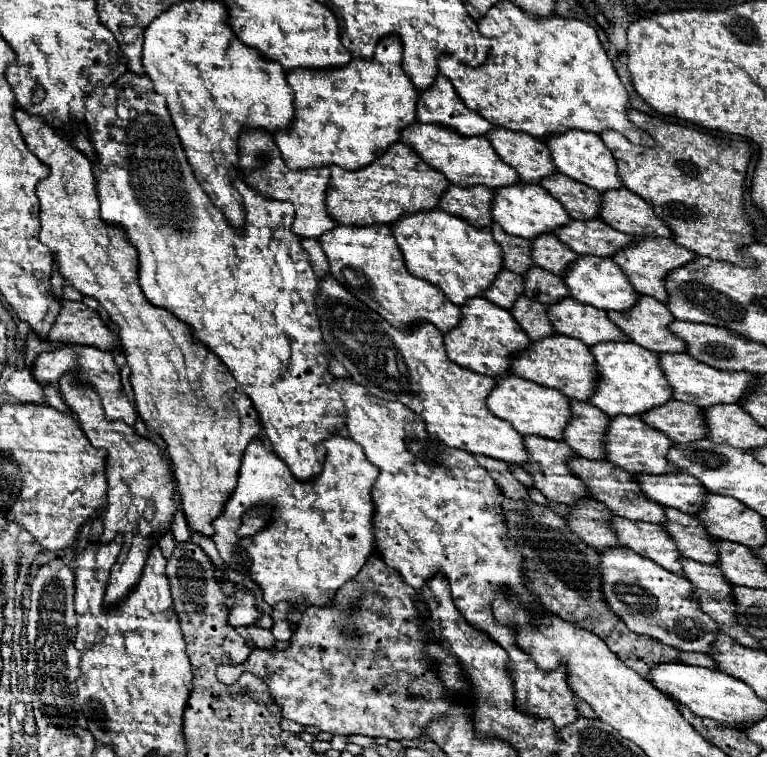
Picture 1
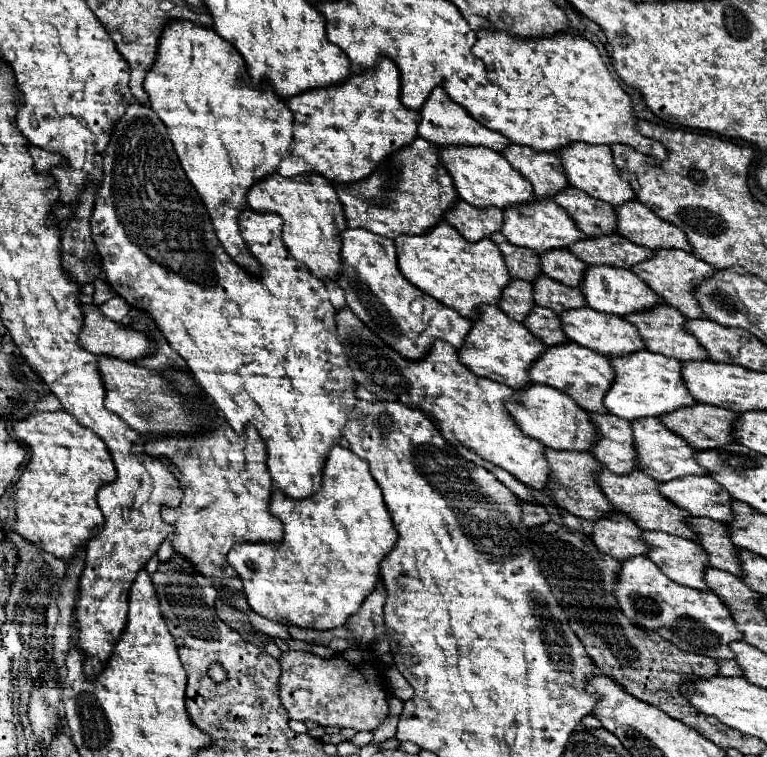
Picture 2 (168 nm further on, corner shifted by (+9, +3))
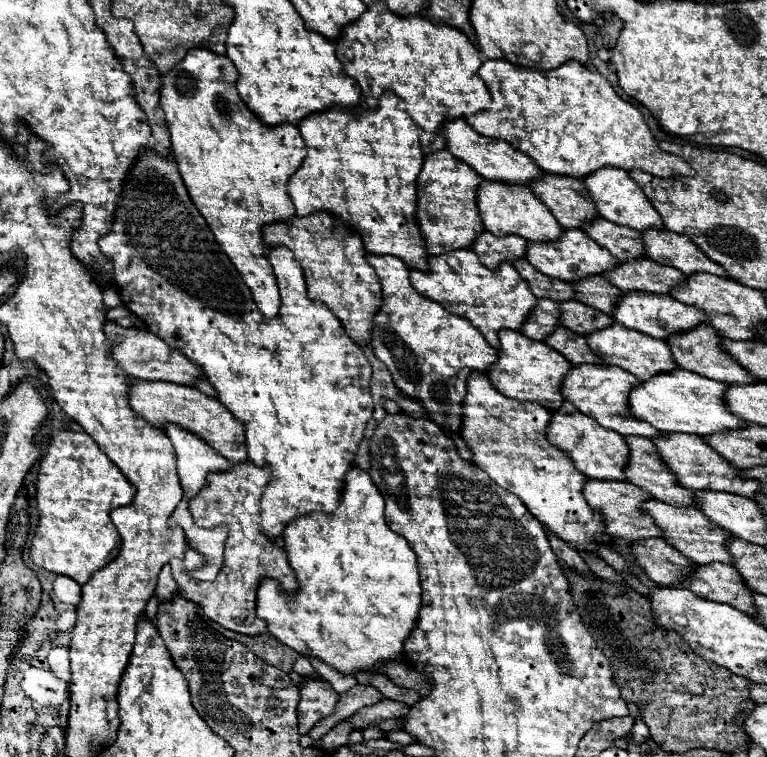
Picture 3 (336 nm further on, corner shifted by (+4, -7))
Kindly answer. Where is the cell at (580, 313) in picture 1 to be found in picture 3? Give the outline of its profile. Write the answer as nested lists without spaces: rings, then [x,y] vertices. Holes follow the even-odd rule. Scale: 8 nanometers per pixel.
[[[618,323],[610,325],[608,329],[596,331],[596,333],[588,335],[586,339],[588,339],[590,349],[596,351],[596,355],[600,355],[600,359],[604,363],[618,365],[624,371],[630,371],[632,375],[636,375],[640,381],[648,381],[654,375],[678,369],[678,365],[676,365],[676,361],[674,361],[674,357],[672,357],[670,347],[668,347],[666,341],[658,341],[654,337],[646,337],[644,333],[638,333],[638,331],[628,329],[624,325],[618,325]]]

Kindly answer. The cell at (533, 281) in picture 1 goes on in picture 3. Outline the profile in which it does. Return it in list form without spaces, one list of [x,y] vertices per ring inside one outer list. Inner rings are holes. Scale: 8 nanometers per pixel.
[[[564,301],[564,303],[560,303],[560,311],[562,311],[560,323],[578,335],[590,335],[590,333],[606,329],[614,323],[612,317],[608,317],[592,307],[586,307],[580,301]]]

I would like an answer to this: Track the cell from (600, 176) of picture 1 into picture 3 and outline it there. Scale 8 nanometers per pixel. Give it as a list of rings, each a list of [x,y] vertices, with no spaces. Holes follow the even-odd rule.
[[[604,167],[592,175],[588,175],[588,179],[584,179],[586,189],[590,191],[600,217],[624,225],[624,227],[632,227],[636,231],[646,231],[646,229],[664,229],[662,217],[658,215],[658,211],[652,207],[652,203],[646,199],[644,191],[630,179],[630,175],[622,169],[616,167]]]

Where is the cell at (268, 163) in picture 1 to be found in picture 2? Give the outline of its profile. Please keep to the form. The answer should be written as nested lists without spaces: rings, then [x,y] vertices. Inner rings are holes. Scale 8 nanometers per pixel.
[[[273,173],[249,189],[247,203],[255,211],[279,213],[283,217],[283,243],[289,253],[297,261],[303,261],[307,269],[311,269],[311,273],[315,273],[319,279],[335,279],[335,275],[341,271],[339,233],[347,227],[347,223],[343,207],[325,177],[309,173],[303,177],[285,179]]]

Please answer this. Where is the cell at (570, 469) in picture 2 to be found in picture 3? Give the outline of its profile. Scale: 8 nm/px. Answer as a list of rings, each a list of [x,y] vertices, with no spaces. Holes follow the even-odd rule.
[[[590,479],[584,487],[584,497],[592,505],[592,509],[604,513],[604,523],[608,529],[608,535],[622,537],[626,541],[640,541],[640,539],[650,539],[650,537],[664,537],[662,531],[656,527],[654,519],[642,511],[642,503],[648,499],[654,499],[648,495],[648,491],[640,491],[634,483],[628,481],[598,481]]]

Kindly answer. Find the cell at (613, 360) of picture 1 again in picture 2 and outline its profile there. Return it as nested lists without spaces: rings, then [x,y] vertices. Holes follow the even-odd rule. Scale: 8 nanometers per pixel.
[[[643,349],[621,357],[611,355],[609,363],[615,371],[615,379],[603,397],[603,405],[611,415],[633,421],[647,415],[657,417],[661,413],[675,411],[679,407],[695,405],[695,399],[689,395],[689,391],[683,385],[681,367],[679,367],[681,363],[677,359],[669,359],[665,355],[657,355]]]

